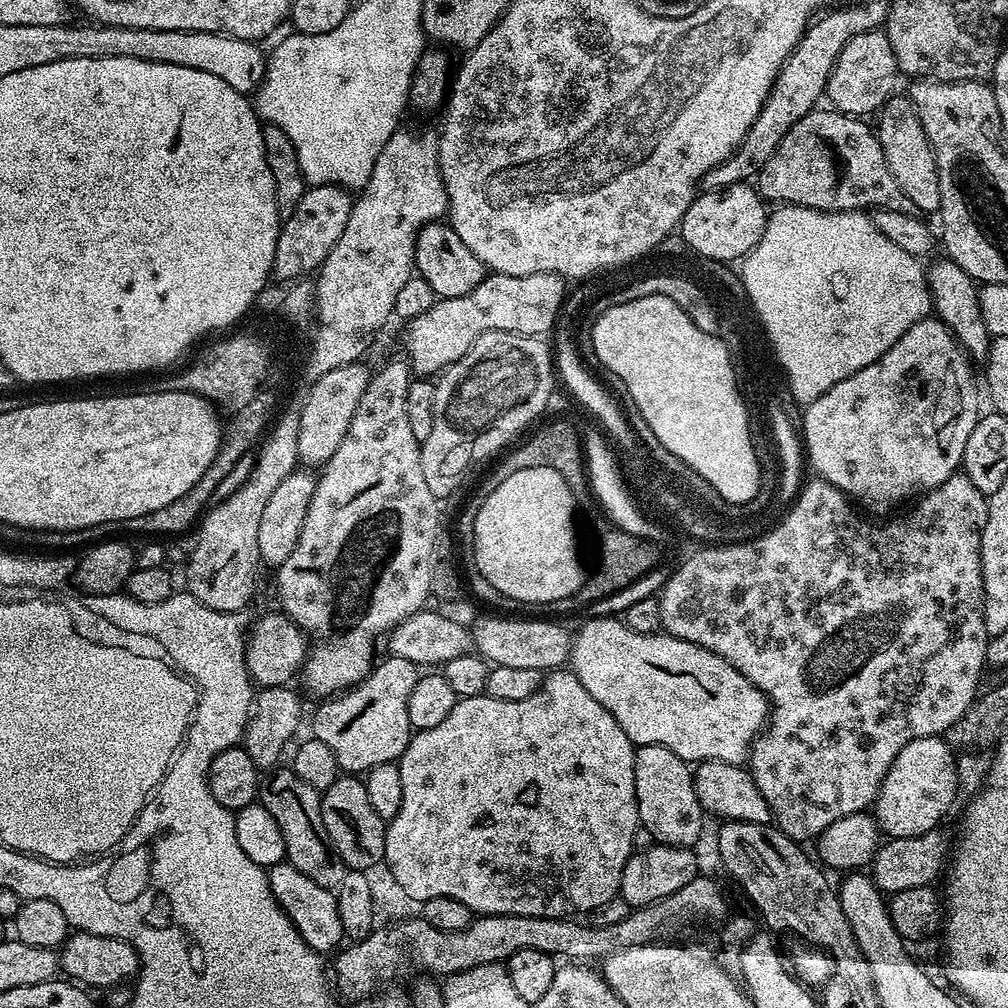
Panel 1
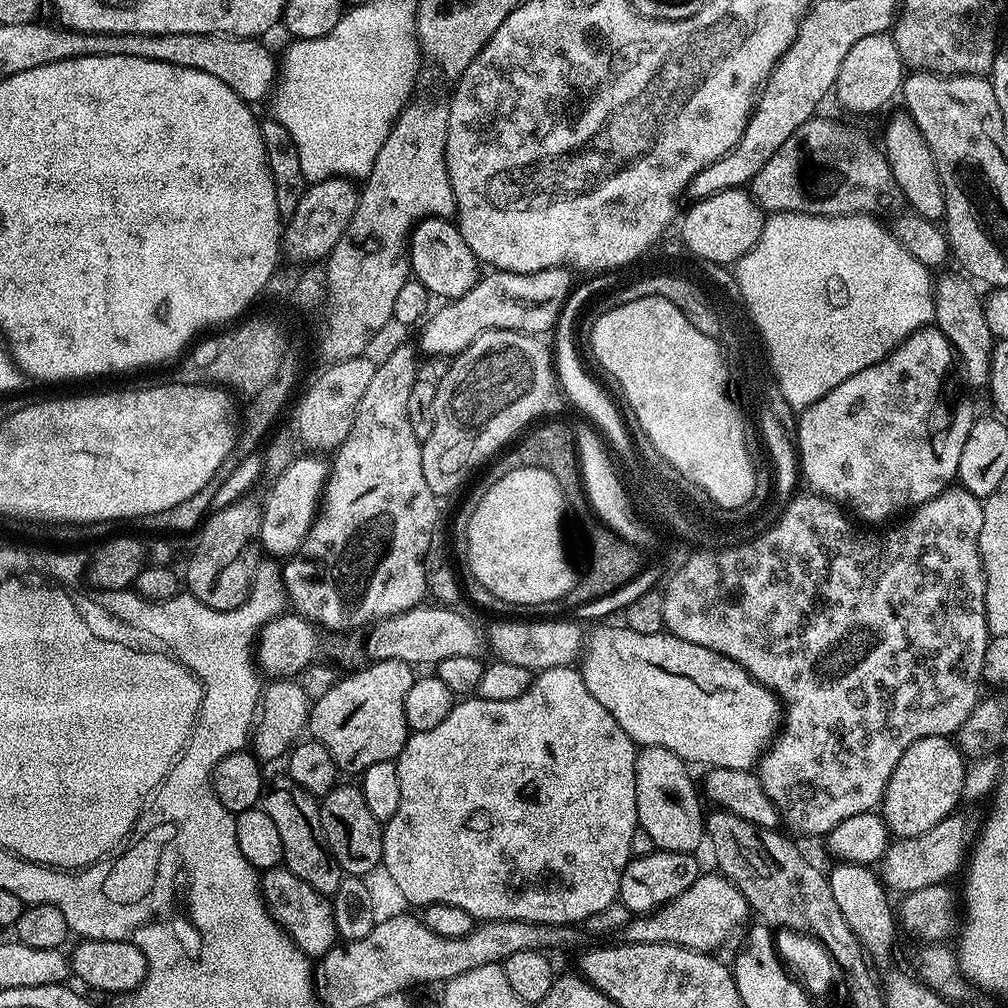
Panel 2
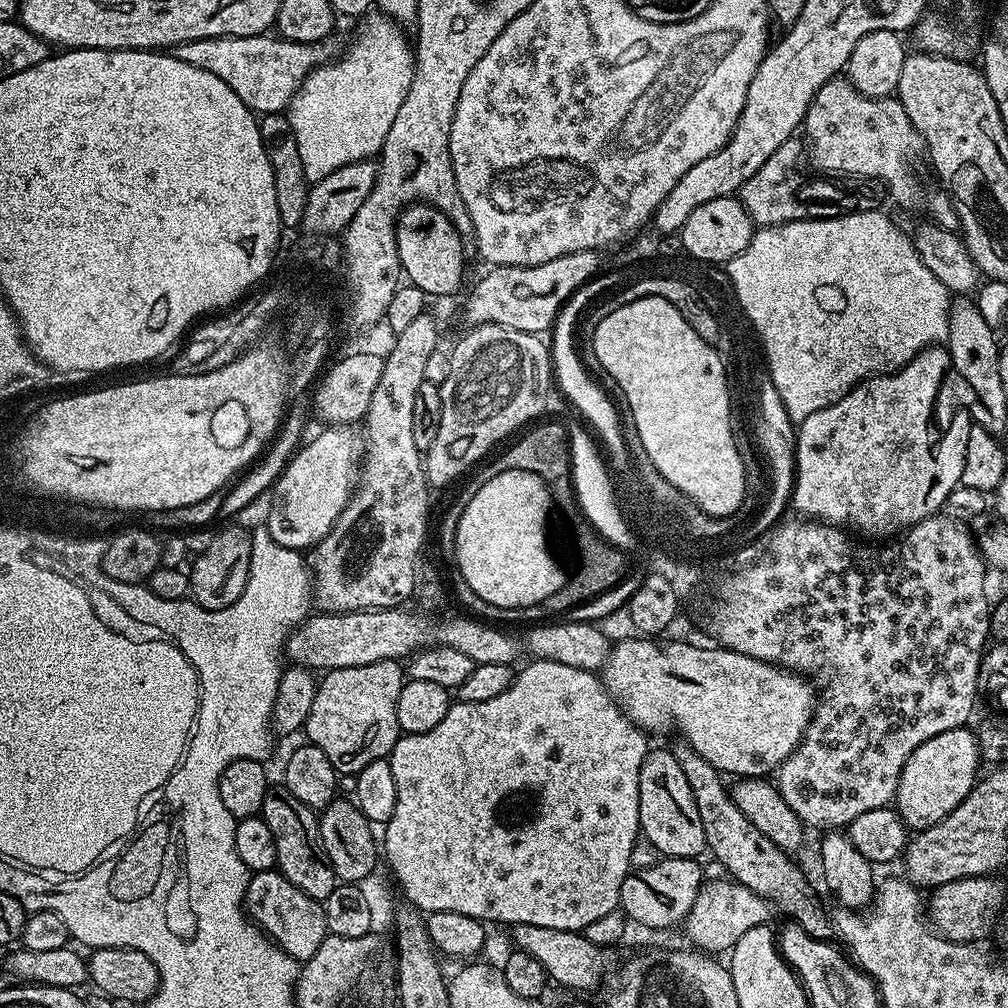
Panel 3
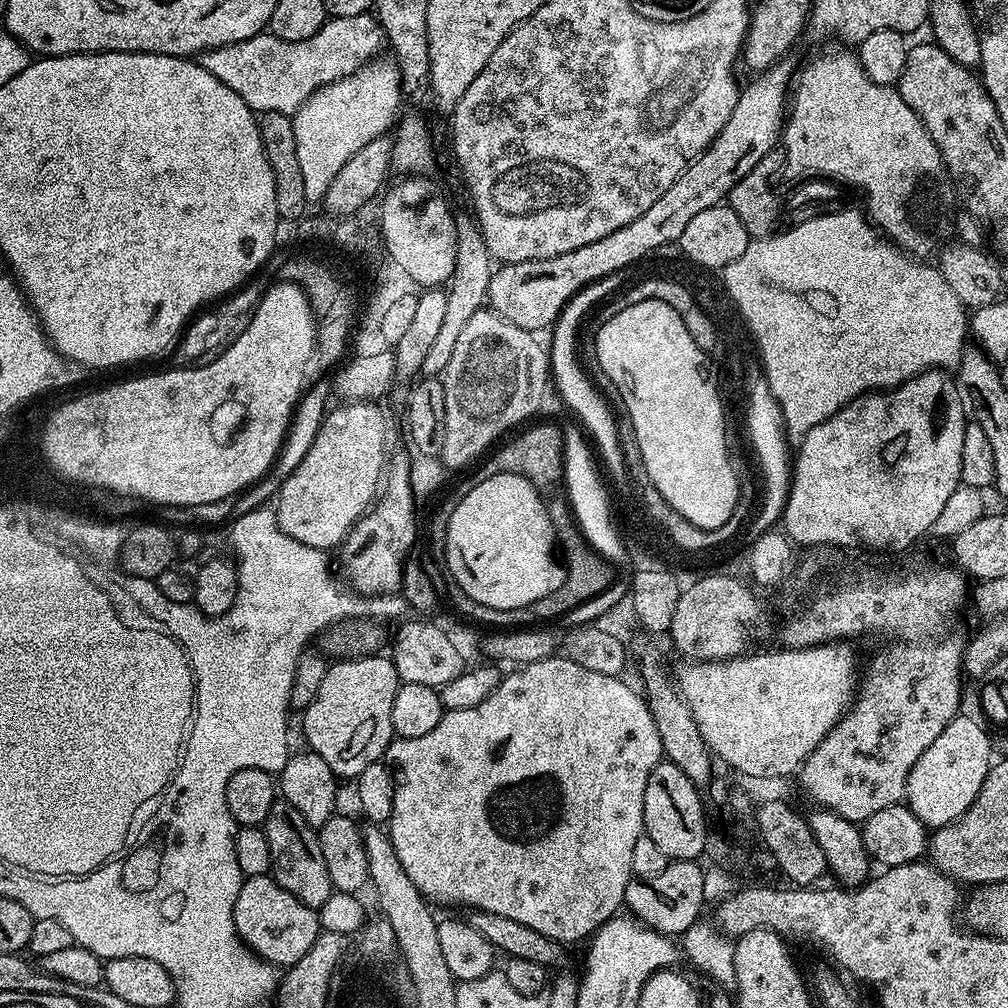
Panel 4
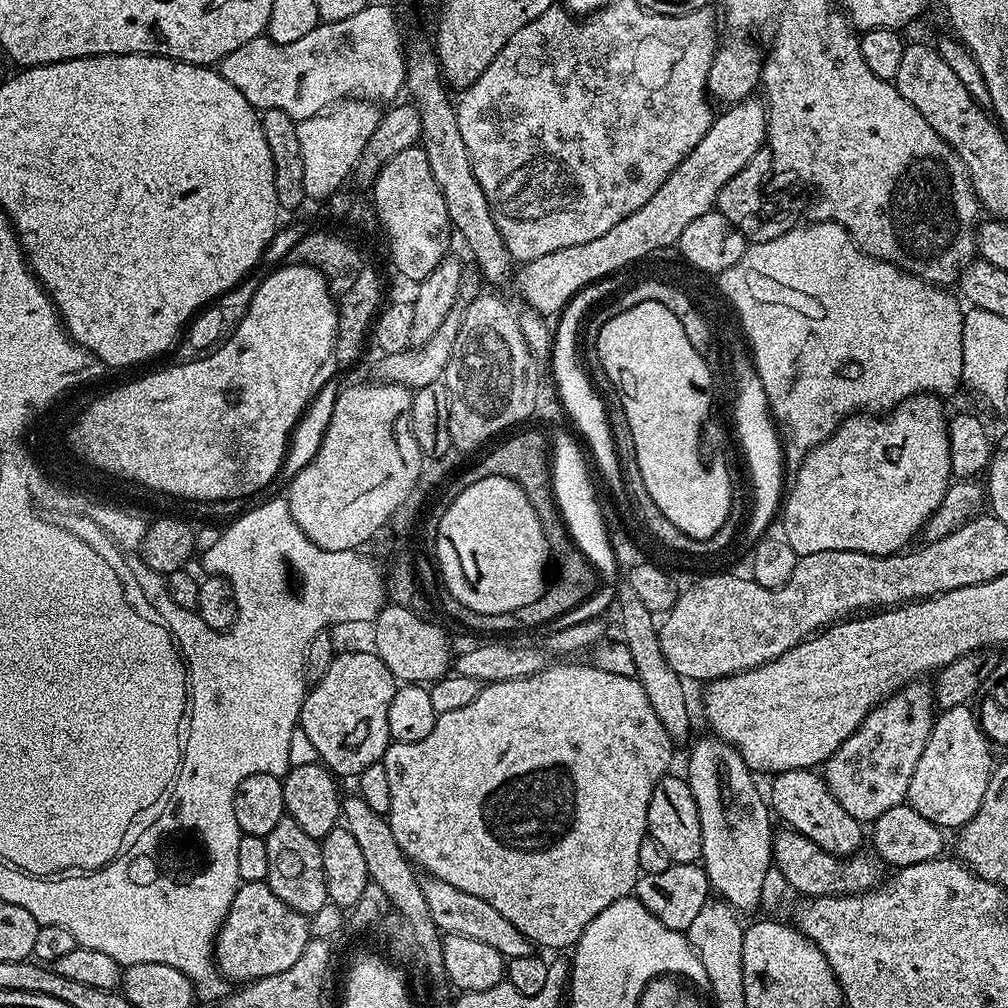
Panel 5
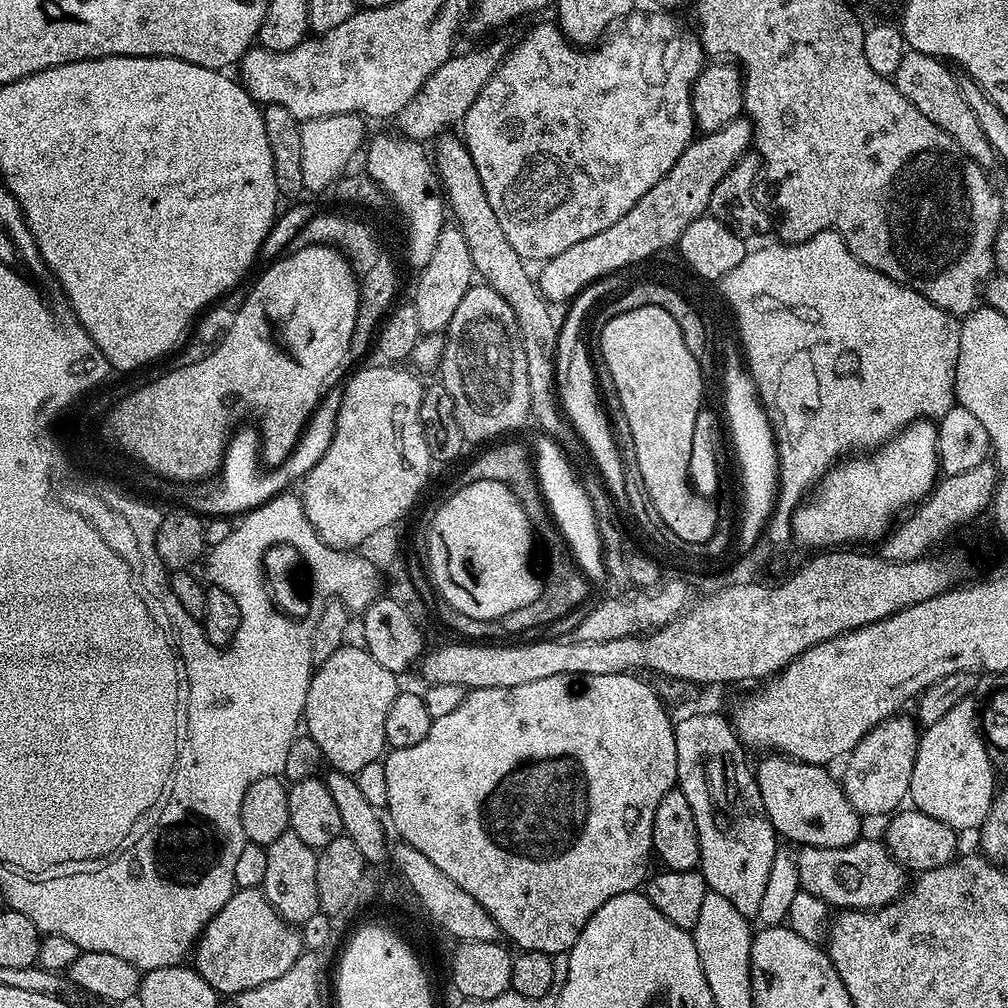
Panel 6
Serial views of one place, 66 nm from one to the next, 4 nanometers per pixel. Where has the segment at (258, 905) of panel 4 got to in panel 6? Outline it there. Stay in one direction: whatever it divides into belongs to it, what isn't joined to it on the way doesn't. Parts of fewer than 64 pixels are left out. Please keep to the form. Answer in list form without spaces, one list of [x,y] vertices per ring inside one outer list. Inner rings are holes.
[[[237,888],[231,898],[214,914],[212,921],[200,933],[194,945],[194,967],[203,980],[217,994],[235,994],[242,990],[250,990],[254,986],[262,986],[262,982],[274,982],[274,978],[282,978],[290,966],[302,954],[302,932],[297,925],[288,924],[270,906],[260,888]]]

